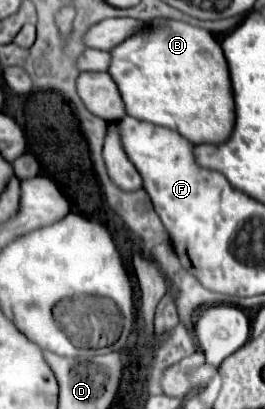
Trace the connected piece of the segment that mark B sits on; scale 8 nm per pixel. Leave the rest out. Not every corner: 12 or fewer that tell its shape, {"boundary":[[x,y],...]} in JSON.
{"boundary":[[149,19],[113,47],[127,115],[195,145],[235,119],[207,29]]}

